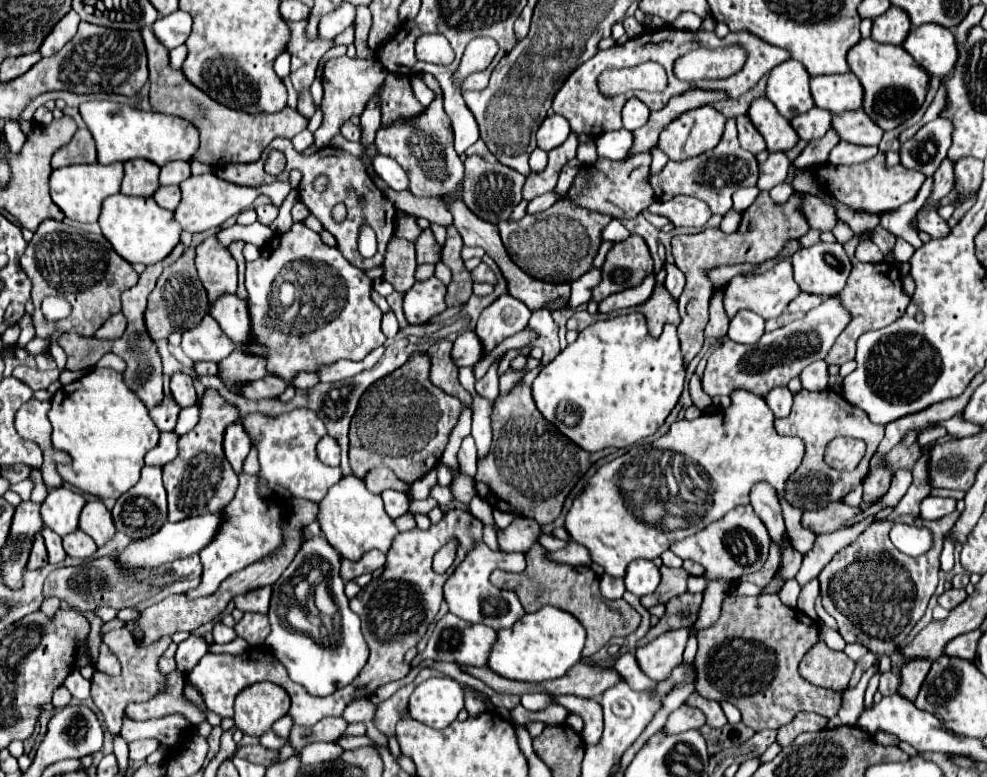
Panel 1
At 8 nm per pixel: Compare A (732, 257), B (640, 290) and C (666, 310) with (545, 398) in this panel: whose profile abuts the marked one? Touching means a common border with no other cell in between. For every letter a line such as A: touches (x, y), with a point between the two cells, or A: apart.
A: touches (679, 347)
B: touches (619, 311)
C: touches (647, 325)

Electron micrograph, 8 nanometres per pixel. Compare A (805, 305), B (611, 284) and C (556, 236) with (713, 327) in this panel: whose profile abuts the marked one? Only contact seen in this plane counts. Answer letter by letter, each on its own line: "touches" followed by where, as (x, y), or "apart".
A: apart
B: apart
C: apart

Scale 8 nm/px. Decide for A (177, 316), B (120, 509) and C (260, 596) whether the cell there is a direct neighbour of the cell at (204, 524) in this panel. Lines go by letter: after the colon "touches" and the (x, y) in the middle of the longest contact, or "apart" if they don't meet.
A: apart
B: touches (152, 534)
C: apart

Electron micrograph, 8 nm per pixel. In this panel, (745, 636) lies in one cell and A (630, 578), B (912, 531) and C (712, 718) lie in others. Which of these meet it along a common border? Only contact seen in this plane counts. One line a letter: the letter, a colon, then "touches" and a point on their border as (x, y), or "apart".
A: apart
B: apart
C: touches (707, 698)

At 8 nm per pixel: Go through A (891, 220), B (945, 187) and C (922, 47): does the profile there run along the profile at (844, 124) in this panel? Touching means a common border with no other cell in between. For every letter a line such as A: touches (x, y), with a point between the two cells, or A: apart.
A: apart
B: apart
C: apart

